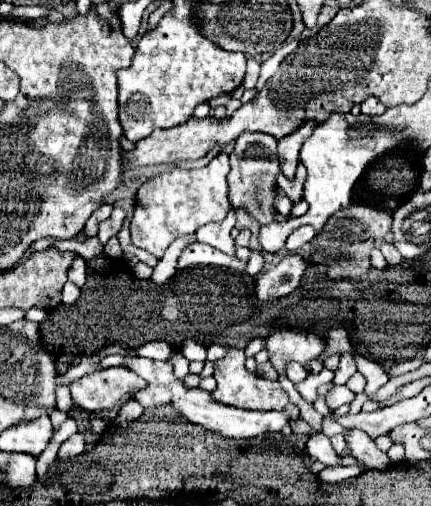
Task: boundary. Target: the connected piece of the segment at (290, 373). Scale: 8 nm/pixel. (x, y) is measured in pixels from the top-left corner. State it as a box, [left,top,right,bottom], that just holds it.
[285,361,308,385]

